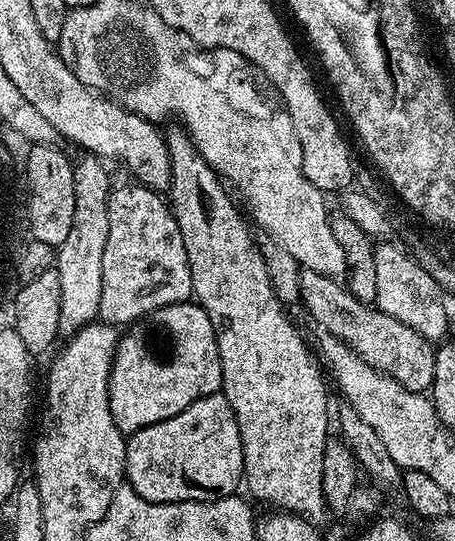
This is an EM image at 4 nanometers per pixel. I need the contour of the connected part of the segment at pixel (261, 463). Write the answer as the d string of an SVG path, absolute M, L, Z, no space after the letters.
M177 128L167 131L164 142L170 156L170 184L166 198L178 224L178 232L182 232L182 244L186 244L186 260L190 264L195 301L204 309L206 316L210 316L210 324L214 324L214 336L218 340L222 360L222 393L238 420L242 440L243 485L246 490L248 486L249 492L258 501L265 502L268 508L297 515L305 522L320 524L324 514L329 513L322 492L322 456L330 437L330 391L324 387L324 380L308 356L308 348L300 339L295 324L284 315L285 307L276 298L261 247L258 242L256 246L248 231L245 215L222 185L220 176L202 160L187 130Z

